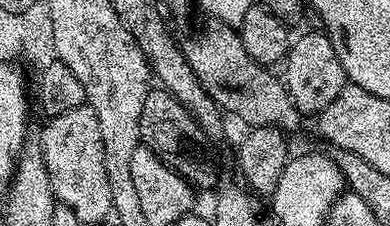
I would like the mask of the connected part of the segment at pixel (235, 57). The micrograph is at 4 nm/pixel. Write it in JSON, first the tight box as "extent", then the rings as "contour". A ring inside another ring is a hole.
{"extent":[183,18,302,132],"contour":[[[211,18],[203,22],[205,24],[197,30],[196,36],[183,41],[184,57],[221,111],[235,112],[250,127],[275,127],[284,132],[296,129],[302,123],[302,117],[293,106],[283,81],[277,77],[275,80],[265,65],[254,62],[254,58],[246,54],[246,46],[242,46],[237,29]]]}

